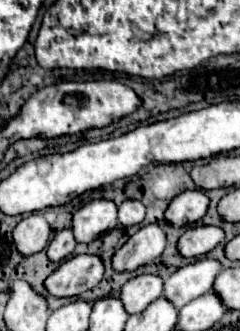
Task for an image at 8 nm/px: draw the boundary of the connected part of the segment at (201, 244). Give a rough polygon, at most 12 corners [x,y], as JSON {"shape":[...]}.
{"shape":[[190,226],[178,240],[186,258],[208,254],[224,240],[218,226]]}

